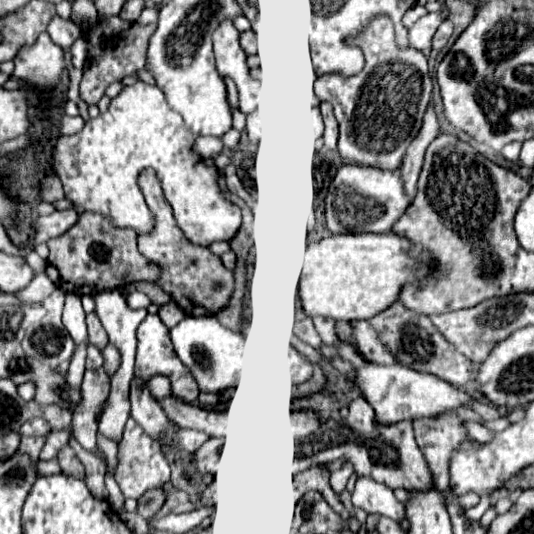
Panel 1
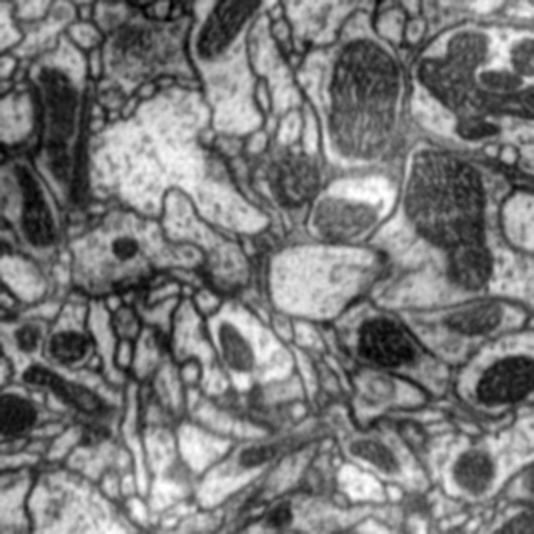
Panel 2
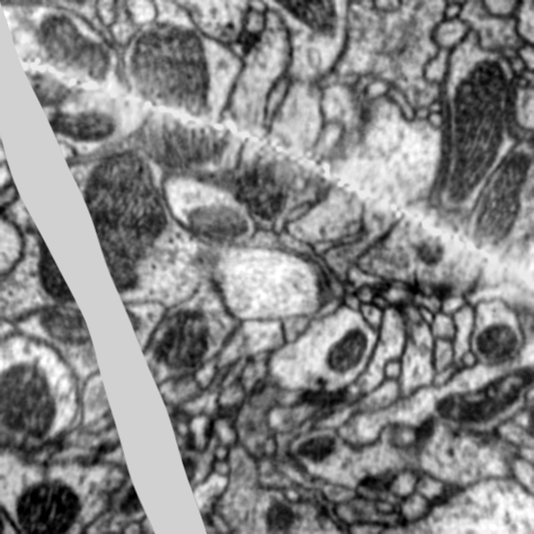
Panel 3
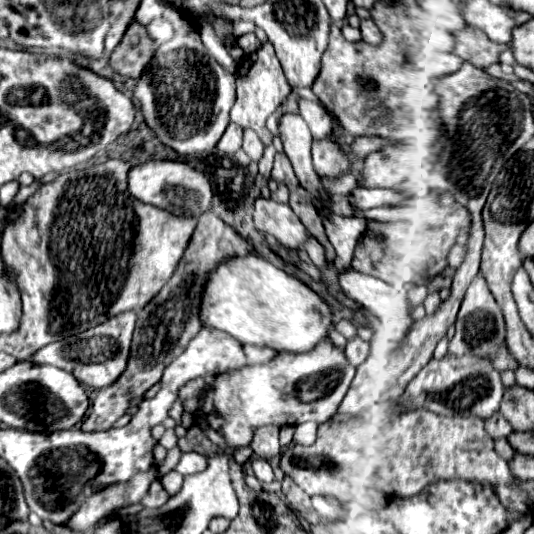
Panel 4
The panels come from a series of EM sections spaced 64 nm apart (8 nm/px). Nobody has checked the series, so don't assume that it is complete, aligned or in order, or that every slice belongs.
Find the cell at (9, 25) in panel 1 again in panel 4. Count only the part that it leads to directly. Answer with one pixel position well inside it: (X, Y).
(476, 50)

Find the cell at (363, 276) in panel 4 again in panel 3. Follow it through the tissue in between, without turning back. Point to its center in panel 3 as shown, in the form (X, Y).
(417, 365)

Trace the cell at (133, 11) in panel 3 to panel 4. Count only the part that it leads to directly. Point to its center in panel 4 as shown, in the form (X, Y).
(159, 27)

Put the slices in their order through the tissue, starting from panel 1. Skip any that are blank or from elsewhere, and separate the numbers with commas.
1, 2, 3, 4

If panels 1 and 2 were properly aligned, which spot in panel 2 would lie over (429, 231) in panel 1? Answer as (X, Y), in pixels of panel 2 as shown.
(412, 233)

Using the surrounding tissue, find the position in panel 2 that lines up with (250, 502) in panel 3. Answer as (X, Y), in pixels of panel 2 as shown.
(312, 496)

